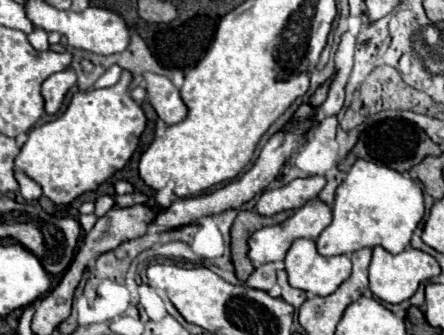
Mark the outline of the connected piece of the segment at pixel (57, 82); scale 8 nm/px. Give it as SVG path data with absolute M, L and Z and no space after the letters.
M64 70L46 78L46 82L42 84L42 98L44 98L46 114L56 114L60 110L64 96L74 86L74 82L76 82L74 70Z

